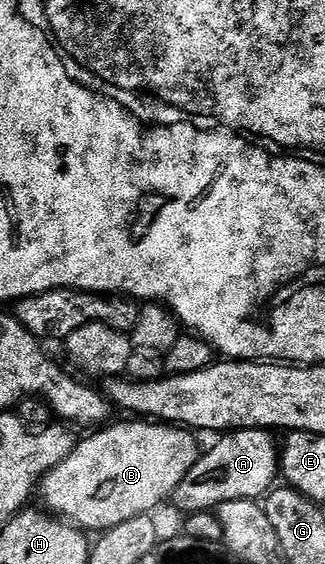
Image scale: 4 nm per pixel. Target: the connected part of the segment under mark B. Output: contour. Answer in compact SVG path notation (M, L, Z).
M132 421L116 423L97 430L89 439L81 438L76 448L59 465L49 471L42 480L44 503L51 514L83 529L85 532L103 533L122 521L130 521L135 515L155 512L155 507L165 499L171 500L182 477L190 473L198 458L197 436L180 425L163 421Z

